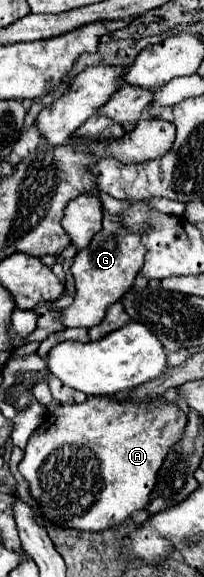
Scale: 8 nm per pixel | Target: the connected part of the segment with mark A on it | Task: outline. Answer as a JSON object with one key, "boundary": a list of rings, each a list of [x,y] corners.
{"boundary":[[[88,397],[86,403],[74,403],[74,405],[60,405],[56,407],[56,411],[52,411],[50,415],[46,415],[46,419],[42,421],[42,425],[30,435],[28,439],[28,445],[24,449],[24,459],[20,461],[18,469],[22,473],[22,477],[28,481],[28,487],[30,487],[30,495],[32,499],[38,503],[38,509],[42,513],[42,517],[56,525],[56,527],[62,527],[62,529],[76,529],[76,531],[82,531],[82,533],[96,533],[96,531],[104,531],[104,529],[110,529],[110,527],[118,527],[122,523],[126,523],[132,513],[140,511],[140,509],[146,509],[148,507],[148,499],[150,499],[150,493],[152,493],[152,487],[156,485],[156,475],[170,451],[172,445],[176,445],[176,441],[180,441],[180,435],[186,427],[186,415],[184,411],[176,405],[176,403],[168,403],[168,401],[150,401],[150,403],[144,403],[144,405],[134,405],[130,401],[112,401],[112,397]]]}

